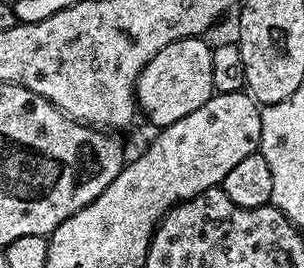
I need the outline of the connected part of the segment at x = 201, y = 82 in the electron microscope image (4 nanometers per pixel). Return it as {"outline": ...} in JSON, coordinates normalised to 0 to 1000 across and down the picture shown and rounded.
{"outline":[[[668,142],[589,146],[546,183],[520,183],[507,213],[447,295],[447,377],[464,418],[487,425],[503,478],[523,481],[599,451],[638,407],[664,407],[678,377],[697,366],[704,243],[697,239],[697,175],[671,164]]]}

